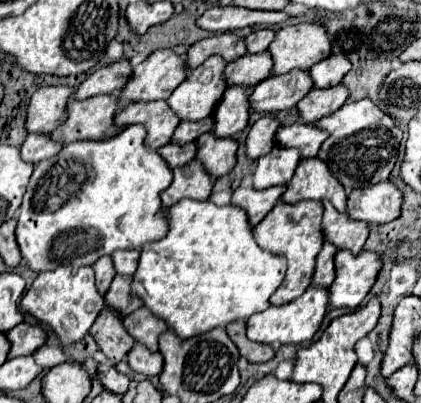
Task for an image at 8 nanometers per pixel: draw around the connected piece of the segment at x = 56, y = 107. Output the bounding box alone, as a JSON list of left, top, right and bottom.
[28,86,72,132]

